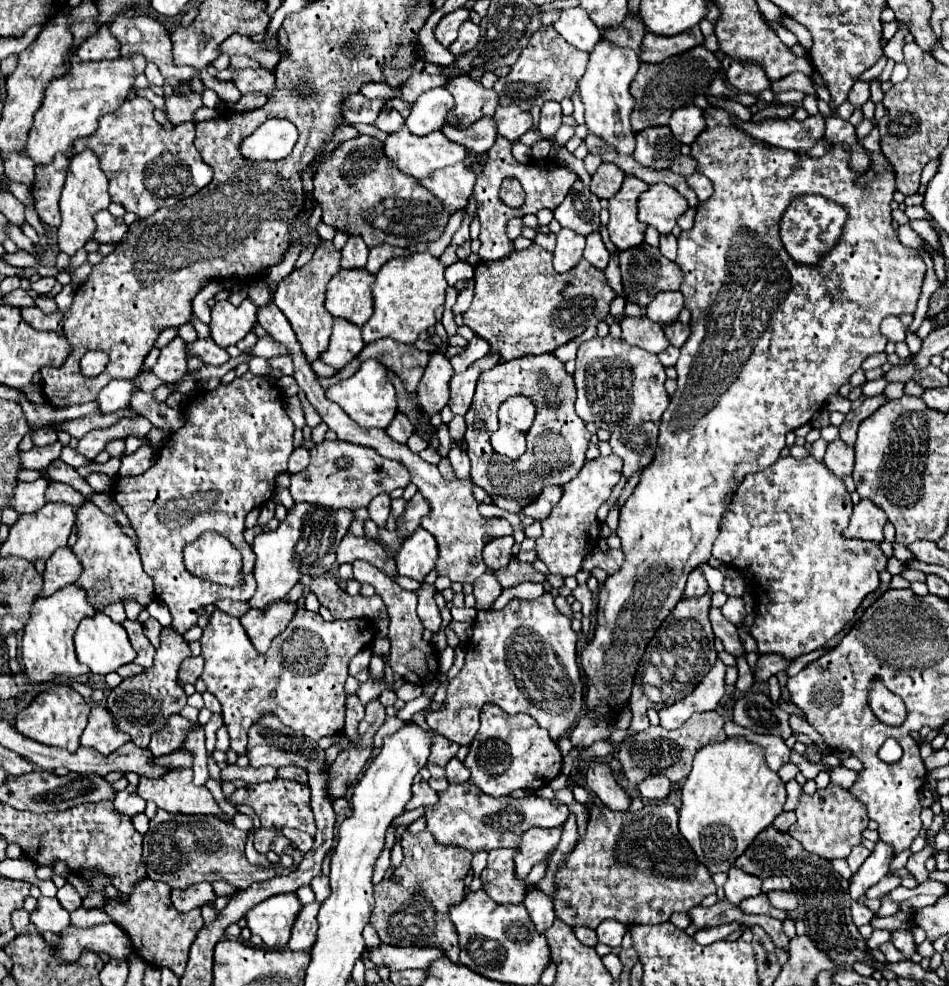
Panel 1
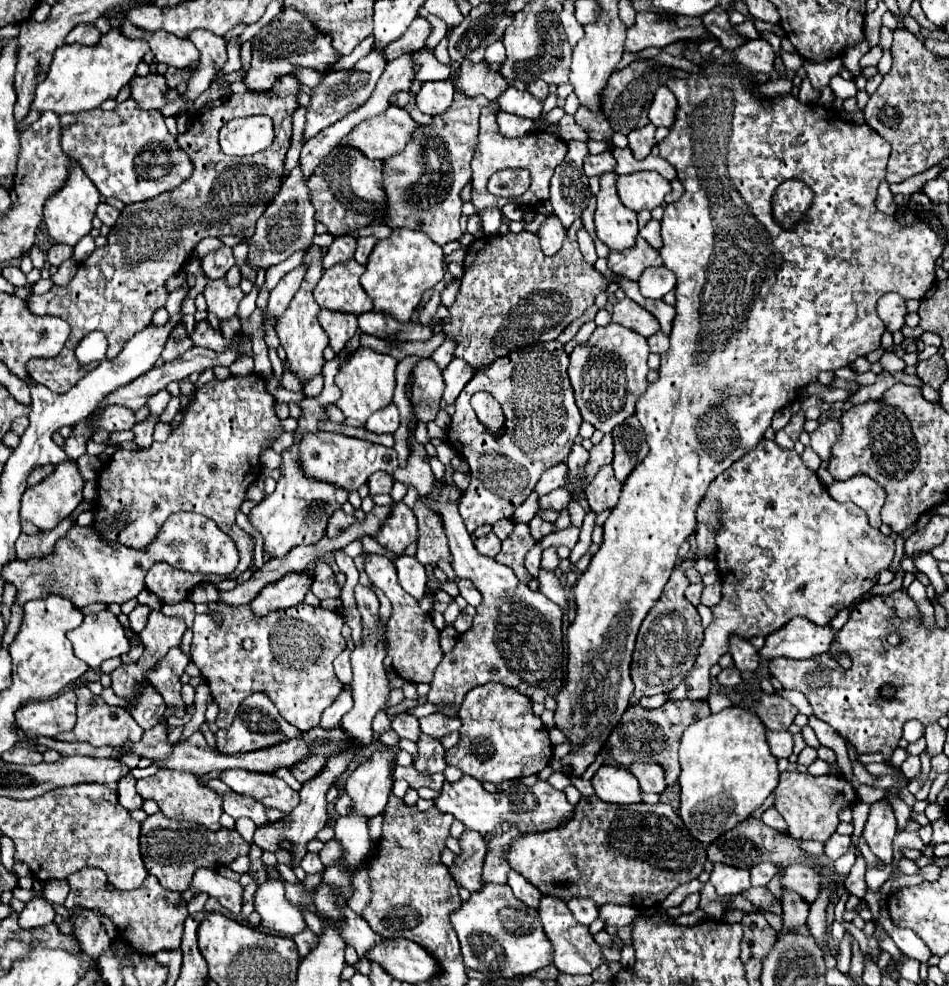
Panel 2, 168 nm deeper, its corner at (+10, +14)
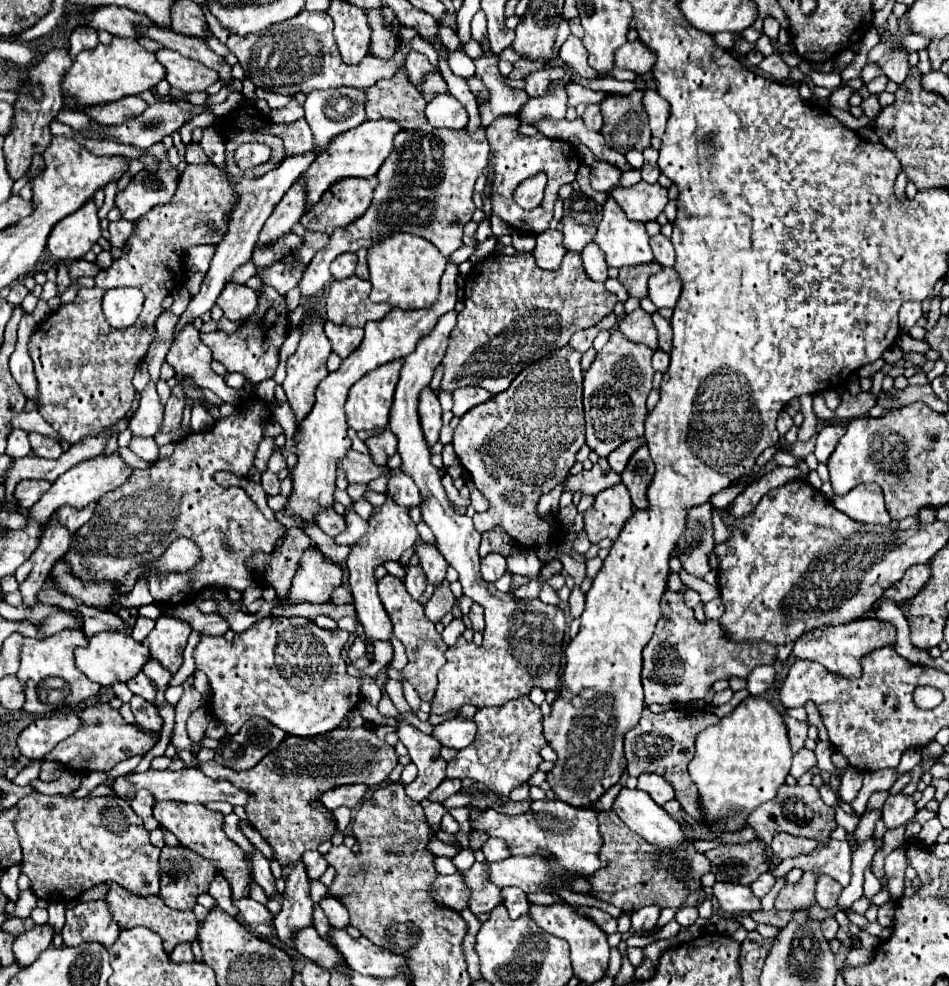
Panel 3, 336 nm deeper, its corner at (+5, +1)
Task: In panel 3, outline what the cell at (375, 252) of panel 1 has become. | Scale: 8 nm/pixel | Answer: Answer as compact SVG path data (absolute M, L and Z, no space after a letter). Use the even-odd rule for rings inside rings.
M360 248L358 252L358 268L356 268L356 276L362 280L368 280L368 262L366 262L366 248Z

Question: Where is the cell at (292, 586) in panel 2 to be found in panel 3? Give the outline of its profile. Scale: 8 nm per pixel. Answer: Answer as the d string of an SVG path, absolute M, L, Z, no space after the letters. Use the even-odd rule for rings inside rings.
M310 546L300 560L300 568L294 576L286 600L292 604L302 604L302 602L324 604L330 600L332 592L342 584L342 576L344 576L342 566L326 560L322 552Z

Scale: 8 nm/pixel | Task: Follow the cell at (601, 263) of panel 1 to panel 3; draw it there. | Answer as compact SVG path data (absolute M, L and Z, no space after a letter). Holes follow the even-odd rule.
M592 242L592 244L588 244L588 246L580 252L580 256L582 256L584 270L586 270L588 278L592 278L592 280L596 280L596 282L606 282L606 278L608 278L608 274L606 274L608 264L606 264L606 260L604 260L602 250Z

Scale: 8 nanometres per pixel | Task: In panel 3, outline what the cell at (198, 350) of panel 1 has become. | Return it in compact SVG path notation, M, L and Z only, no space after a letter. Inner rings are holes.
M264 286L258 292L258 310L244 322L244 326L240 326L234 334L226 334L222 330L202 334L202 342L212 350L214 360L224 364L228 372L240 372L250 382L258 384L266 378L272 378L278 368L278 350L290 334L288 314L290 310L286 306L286 298L278 294L274 288Z

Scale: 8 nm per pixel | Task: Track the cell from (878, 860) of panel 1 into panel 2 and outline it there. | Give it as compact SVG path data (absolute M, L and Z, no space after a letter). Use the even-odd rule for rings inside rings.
M873 803L871 805L871 813L869 819L863 827L863 839L867 841L869 849L883 861L883 863L891 863L893 859L893 837L895 837L895 817L893 817L893 809L891 805L885 803Z

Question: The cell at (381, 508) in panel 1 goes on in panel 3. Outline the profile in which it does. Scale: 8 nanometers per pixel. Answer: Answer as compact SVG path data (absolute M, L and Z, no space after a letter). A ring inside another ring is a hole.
M394 470L390 482L388 482L388 496L394 498L396 504L412 508L422 504L422 496L418 494L418 486L414 486L414 480L408 474L402 474L400 470Z

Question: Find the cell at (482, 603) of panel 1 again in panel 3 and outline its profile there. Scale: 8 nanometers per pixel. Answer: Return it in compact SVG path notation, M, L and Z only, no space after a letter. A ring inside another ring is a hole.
M472 604L472 608L470 608L470 622L472 622L472 628L476 630L476 632L484 632L484 614L482 614L482 606L478 606L478 604Z

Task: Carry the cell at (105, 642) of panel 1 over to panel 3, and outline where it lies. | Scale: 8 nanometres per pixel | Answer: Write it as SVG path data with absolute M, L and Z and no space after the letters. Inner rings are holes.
M100 632L90 638L86 648L76 648L74 654L76 666L84 676L88 676L92 682L98 682L100 686L112 686L114 682L128 682L134 678L134 674L142 672L146 658L150 658L150 648L146 642L136 642L132 636L124 636L120 632Z

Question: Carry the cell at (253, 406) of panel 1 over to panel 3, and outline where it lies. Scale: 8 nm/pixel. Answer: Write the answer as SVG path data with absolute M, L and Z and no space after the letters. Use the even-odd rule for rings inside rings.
M248 400L236 414L228 418L220 418L216 426L210 432L192 432L184 440L180 440L174 446L174 452L168 458L158 460L148 470L134 470L130 478L118 486L116 490L108 492L98 500L96 512L92 514L90 522L78 528L78 532L72 534L70 550L60 558L62 562L68 562L72 566L72 574L80 580L94 580L94 582L106 582L110 580L118 594L128 594L138 578L144 578L150 584L150 594L156 598L156 602L170 602L170 604L186 604L196 596L204 586L232 586L238 592L244 592L246 586L254 582L252 570L246 566L246 560L254 550L270 552L276 540L284 534L284 526L276 520L266 520L264 514L258 510L258 506L252 502L252 498L238 486L218 486L214 480L214 474L218 470L228 470L236 476L244 476L254 466L254 456L258 450L258 444L262 440L262 424L268 420L266 402L262 400ZM186 536L200 548L200 562L194 570L186 574L146 574L144 564L154 562L160 558L160 554L174 542L176 538ZM224 542L230 544L230 552L224 550Z

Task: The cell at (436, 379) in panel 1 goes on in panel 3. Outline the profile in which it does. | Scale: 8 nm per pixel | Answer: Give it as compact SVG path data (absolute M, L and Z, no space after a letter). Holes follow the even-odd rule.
M424 388L418 398L418 414L422 422L422 432L428 442L428 448L432 448L438 438L440 438L440 428L442 428L442 408L436 398L436 392L432 388Z

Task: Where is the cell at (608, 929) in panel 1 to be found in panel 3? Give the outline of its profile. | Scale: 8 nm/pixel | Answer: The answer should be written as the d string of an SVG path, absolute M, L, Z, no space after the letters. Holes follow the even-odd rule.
M644 906L642 910L636 910L632 914L632 930L652 930L660 918L660 908L658 906Z

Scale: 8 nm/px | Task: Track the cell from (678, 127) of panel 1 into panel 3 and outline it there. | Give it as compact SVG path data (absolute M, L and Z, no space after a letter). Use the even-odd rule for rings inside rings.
M646 88L646 90L644 90L644 98L642 98L642 106L646 108L652 136L662 138L662 136L664 136L666 122L668 122L668 116L670 116L670 106L668 106L668 102L666 102L656 90Z

